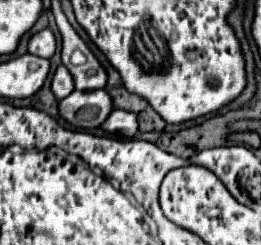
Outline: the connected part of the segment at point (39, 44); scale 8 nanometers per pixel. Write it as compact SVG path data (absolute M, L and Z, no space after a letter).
M42 30L38 34L34 34L28 42L28 52L42 56L42 58L52 58L56 52L56 38L52 34L52 30Z

